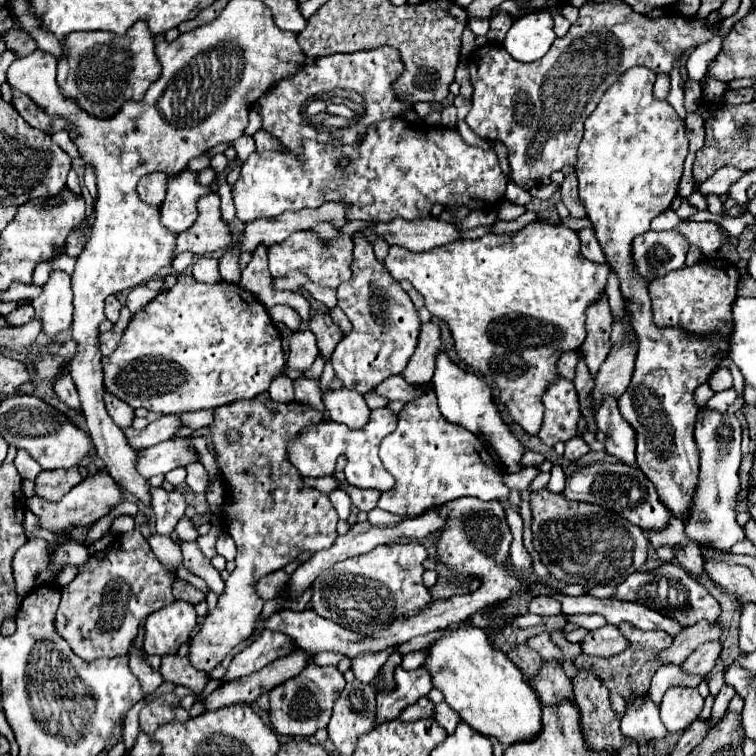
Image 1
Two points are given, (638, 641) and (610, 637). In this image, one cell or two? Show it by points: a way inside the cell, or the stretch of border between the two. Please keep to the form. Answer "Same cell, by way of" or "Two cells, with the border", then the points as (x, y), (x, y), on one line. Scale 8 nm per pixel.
Two cells, with the border (582, 652), (600, 658), (615, 657), (615, 655), (623, 653), (629, 647), (629, 642), (619, 631), (618, 626)

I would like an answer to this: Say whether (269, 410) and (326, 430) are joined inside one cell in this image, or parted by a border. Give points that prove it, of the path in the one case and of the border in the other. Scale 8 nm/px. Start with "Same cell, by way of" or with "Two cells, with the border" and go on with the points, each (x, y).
Two cells, with the border (288, 459), (286, 454), (288, 442), (291, 439), (294, 439), (298, 435), (298, 432), (304, 430), (306, 426), (313, 426), (322, 421)

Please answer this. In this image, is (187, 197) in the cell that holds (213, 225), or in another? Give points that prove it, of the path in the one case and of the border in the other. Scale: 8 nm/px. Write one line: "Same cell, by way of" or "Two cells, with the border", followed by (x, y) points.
Two cells, with the border (177, 234), (181, 234), (183, 233), (183, 231), (188, 231), (195, 224), (195, 221), (198, 217), (197, 201), (203, 195), (212, 194)

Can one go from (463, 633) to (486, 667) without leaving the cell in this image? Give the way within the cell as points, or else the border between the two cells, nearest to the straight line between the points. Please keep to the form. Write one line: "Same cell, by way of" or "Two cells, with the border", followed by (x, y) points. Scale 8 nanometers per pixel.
Same cell, by way of (473, 650)

